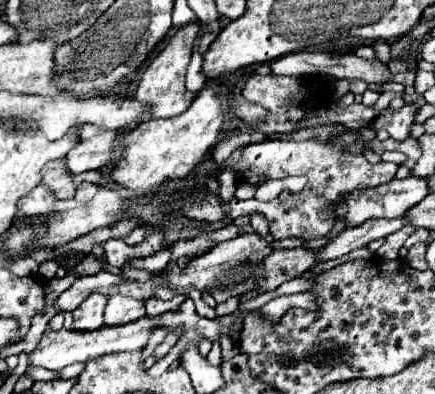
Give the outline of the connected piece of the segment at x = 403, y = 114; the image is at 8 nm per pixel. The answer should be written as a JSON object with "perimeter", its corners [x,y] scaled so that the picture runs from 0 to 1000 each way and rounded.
{"perimeter":[[[931,264],[917,279],[885,274],[862,299],[862,310],[853,315],[853,330],[857,335],[890,330],[903,355],[931,355],[931,350],[940,350],[945,320],[954,315],[954,289],[959,289],[959,269],[954,264]]]}

